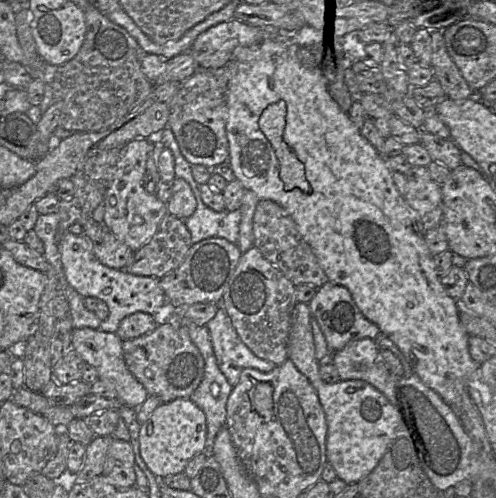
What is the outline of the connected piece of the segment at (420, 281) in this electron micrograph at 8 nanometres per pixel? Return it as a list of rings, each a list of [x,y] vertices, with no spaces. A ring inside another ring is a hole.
[[[267,39],[260,44],[250,47],[237,48],[233,53],[233,59],[236,63],[236,73],[228,83],[226,93],[226,104],[228,109],[228,117],[226,122],[226,135],[229,144],[229,162],[231,169],[238,181],[244,189],[253,191],[260,200],[272,200],[283,207],[291,216],[296,227],[309,244],[315,254],[321,268],[324,270],[329,281],[346,287],[352,295],[357,307],[362,314],[370,321],[375,323],[381,333],[385,334],[392,340],[398,348],[405,354],[413,365],[415,373],[430,388],[435,390],[443,400],[451,407],[454,407],[454,388],[455,383],[466,383],[471,375],[479,368],[480,364],[473,360],[469,352],[468,339],[470,335],[459,319],[458,302],[450,297],[441,282],[441,277],[437,272],[434,257],[430,253],[424,237],[416,231],[416,223],[418,222],[418,213],[407,203],[405,197],[396,187],[392,170],[388,166],[387,159],[381,155],[372,144],[361,134],[361,131],[355,126],[349,115],[343,112],[336,101],[331,97],[327,85],[322,74],[316,66],[306,66],[298,58],[299,46],[292,40],[275,40]],[[279,101],[286,103],[286,123],[283,131],[283,141],[285,141],[294,151],[298,160],[303,163],[305,169],[305,177],[311,185],[311,192],[304,193],[299,188],[290,191],[284,190],[284,184],[279,178],[278,161],[274,151],[260,131],[258,120],[264,109]]]

